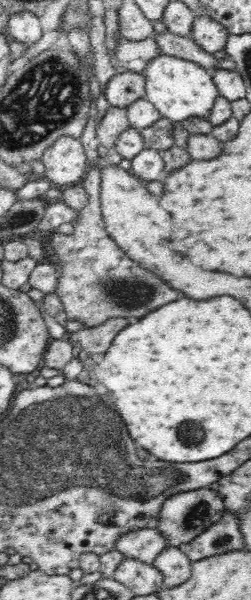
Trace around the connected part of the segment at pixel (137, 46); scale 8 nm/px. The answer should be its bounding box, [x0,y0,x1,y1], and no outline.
[111,36,163,74]

